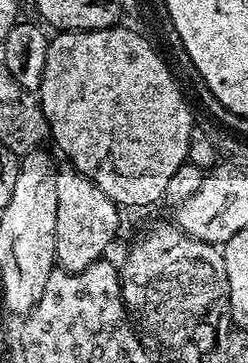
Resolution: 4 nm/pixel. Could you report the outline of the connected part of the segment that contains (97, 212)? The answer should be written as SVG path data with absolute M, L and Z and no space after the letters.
M71 168L59 169L57 227L55 228L55 261L66 271L81 271L99 261L120 228L120 208L84 174Z

